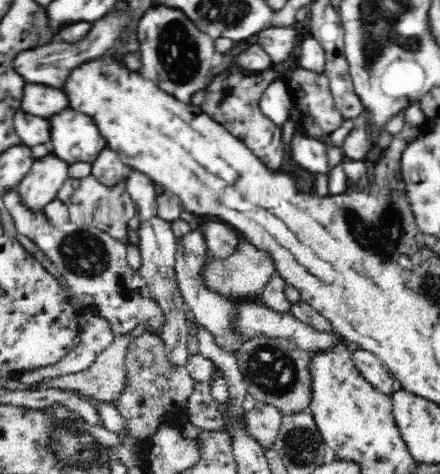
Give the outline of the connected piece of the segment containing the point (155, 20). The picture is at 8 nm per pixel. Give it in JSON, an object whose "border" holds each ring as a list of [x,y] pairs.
{"border":[[[158,5],[145,10],[137,26],[140,41],[140,73],[156,81],[167,93],[177,97],[183,103],[190,104],[194,92],[202,90],[212,68],[215,40],[196,28],[182,11]]]}

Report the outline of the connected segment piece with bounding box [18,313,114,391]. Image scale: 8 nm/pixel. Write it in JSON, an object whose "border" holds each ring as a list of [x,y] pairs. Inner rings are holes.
{"border":[[[78,314],[79,338],[81,341],[72,352],[50,366],[31,369],[18,374],[22,384],[26,384],[28,391],[38,388],[44,380],[52,380],[59,376],[74,374],[86,370],[96,362],[96,357],[108,348],[114,335],[108,323],[100,316],[93,314]]]}

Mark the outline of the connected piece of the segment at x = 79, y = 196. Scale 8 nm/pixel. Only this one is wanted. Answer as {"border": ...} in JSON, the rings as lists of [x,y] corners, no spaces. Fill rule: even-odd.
{"border":[[[92,174],[86,176],[86,178],[69,178],[64,184],[64,188],[61,192],[58,192],[57,199],[61,200],[70,213],[70,222],[84,223],[96,227],[106,234],[112,236],[112,238],[120,241],[120,243],[128,244],[128,222],[136,216],[140,217],[138,213],[138,204],[134,201],[134,198],[130,197],[128,191],[128,182],[126,179],[119,181],[116,184],[105,184],[100,182]]]}

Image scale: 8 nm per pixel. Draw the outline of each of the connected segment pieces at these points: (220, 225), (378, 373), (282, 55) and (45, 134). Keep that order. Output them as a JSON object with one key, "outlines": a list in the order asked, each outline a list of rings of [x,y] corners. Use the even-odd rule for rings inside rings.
{"outlines":[[[[207,221],[201,226],[207,242],[210,255],[218,258],[228,258],[237,251],[243,236],[228,223],[223,221]]],[[[370,351],[352,352],[351,357],[362,377],[376,391],[390,396],[393,392],[398,392],[402,389],[398,380],[391,375],[391,372],[374,353]]],[[[272,27],[259,32],[259,43],[271,57],[275,64],[291,65],[290,56],[298,46],[300,27],[296,30],[290,27]]],[[[22,108],[14,112],[12,122],[16,135],[22,144],[28,147],[36,145],[49,146],[50,121],[45,117],[34,116],[23,111]]]]}

